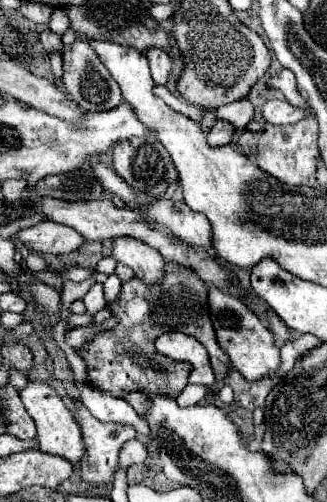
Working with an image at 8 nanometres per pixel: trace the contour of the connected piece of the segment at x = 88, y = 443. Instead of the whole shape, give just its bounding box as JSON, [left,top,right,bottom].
[75,402,137,486]

